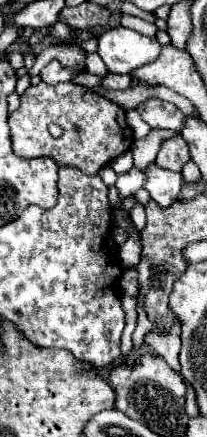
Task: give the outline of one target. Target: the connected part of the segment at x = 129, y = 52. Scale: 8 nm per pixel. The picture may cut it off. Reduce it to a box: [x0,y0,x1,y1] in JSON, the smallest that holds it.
[98,27,160,73]

